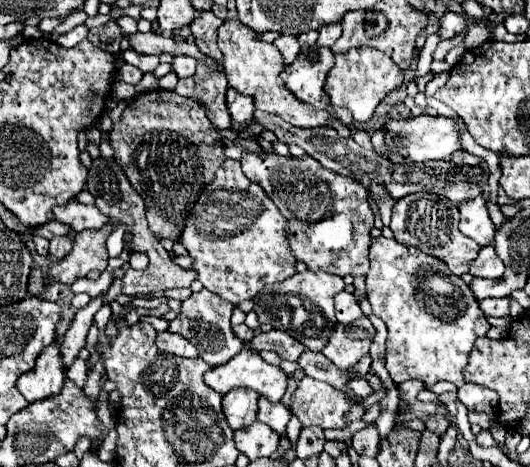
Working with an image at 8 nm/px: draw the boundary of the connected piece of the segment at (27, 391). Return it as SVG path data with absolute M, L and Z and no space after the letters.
M55 342L53 346L45 348L39 354L33 372L17 380L17 390L29 402L37 402L49 396L57 396L63 388L63 382L65 382L65 370L59 356L59 346Z

